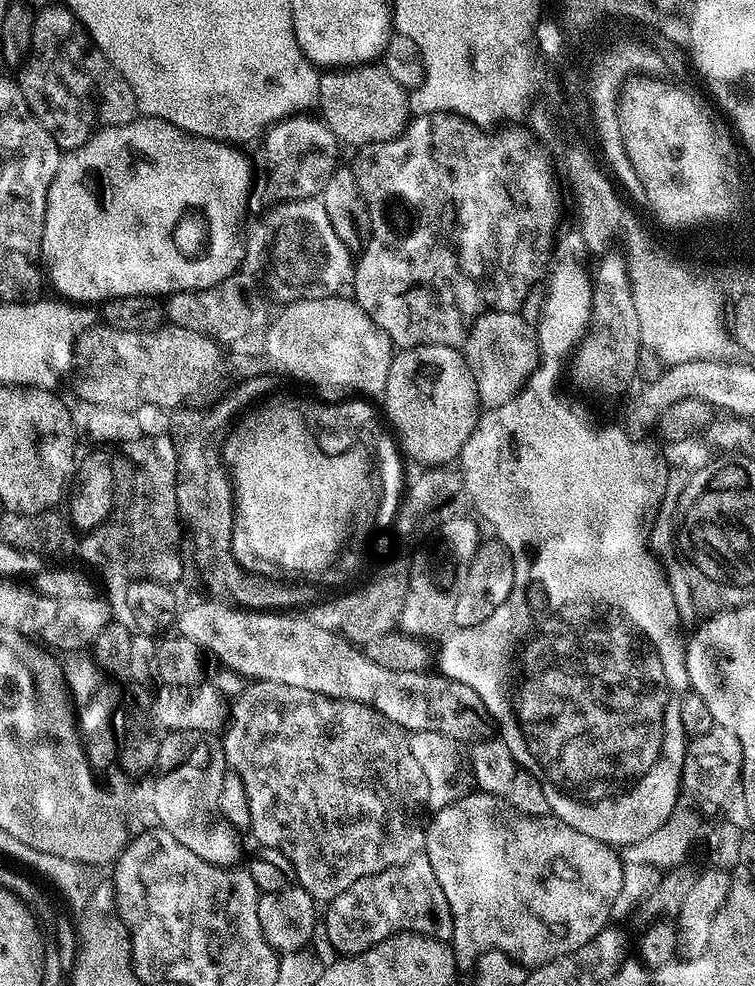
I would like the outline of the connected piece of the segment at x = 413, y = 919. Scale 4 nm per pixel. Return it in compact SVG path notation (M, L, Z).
M423 854L378 874L358 878L350 890L342 890L338 898L327 901L326 908L328 913L325 916L323 913L322 923L340 956L357 956L400 932L418 932L448 942L454 930L450 902L442 894L442 885L438 883L438 874L434 874L434 866L430 866L430 858Z

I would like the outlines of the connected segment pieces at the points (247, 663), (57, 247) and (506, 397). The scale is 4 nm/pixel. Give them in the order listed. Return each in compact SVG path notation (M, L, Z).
M207 598L201 604L179 613L179 635L199 645L202 650L213 652L226 667L240 676L249 676L249 681L265 680L278 682L286 686L299 686L302 690L314 690L318 694L326 694L339 700L353 700L368 704L375 712L380 712L390 722L394 722L405 732L433 732L450 738L461 746L471 746L483 740L493 739L494 721L490 710L486 710L486 702L470 690L470 686L462 686L462 682L454 682L445 676L433 674L431 671L399 672L386 670L369 659L351 640L344 639L339 631L331 632L328 628L319 628L304 614L277 614L257 612L216 598Z
M153 116L137 118L122 126L96 129L84 144L77 148L69 148L61 155L58 174L54 174L54 182L50 182L39 250L39 255L44 256L44 262L48 266L47 279L48 276L52 279L53 286L61 292L57 293L65 301L75 302L80 306L96 306L110 297L167 298L173 292L197 292L203 288L212 288L215 284L237 275L246 260L244 215L248 212L248 195L252 192L252 164L240 152L243 151L239 147L226 144L223 140L195 136L162 118Z
M487 312L472 323L468 331L468 340L463 346L464 360L470 366L470 374L474 374L474 386L478 390L478 398L485 409L506 406L506 402L515 399L535 374L540 365L540 343L536 340L536 329L527 324L520 312Z

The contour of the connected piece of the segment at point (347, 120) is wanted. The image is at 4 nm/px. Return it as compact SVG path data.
M383 66L328 70L318 86L318 112L341 145L353 144L359 150L374 142L397 140L403 134L410 123L410 92L394 82Z

